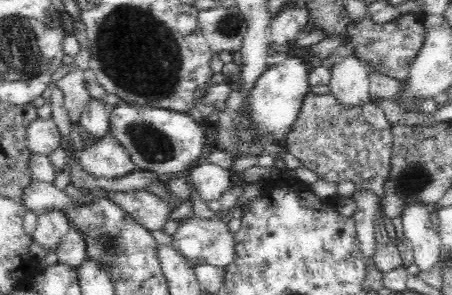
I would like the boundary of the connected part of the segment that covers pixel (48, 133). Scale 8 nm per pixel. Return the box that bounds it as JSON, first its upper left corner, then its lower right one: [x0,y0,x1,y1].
[26,118,62,156]

